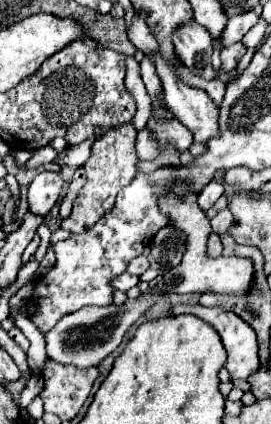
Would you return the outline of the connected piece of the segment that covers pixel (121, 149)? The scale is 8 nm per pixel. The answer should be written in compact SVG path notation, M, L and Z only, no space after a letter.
M122 122L116 128L110 128L108 132L104 132L92 146L92 156L90 160L84 164L88 182L84 184L84 188L78 192L72 212L68 218L62 220L62 228L68 232L86 232L88 228L92 228L92 224L104 214L108 212L108 208L112 208L116 194L120 192L120 188L128 186L132 182L132 178L136 176L136 164L138 164L138 156L136 156L136 134L138 130L134 128L132 122Z

